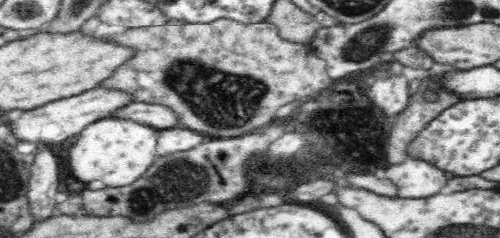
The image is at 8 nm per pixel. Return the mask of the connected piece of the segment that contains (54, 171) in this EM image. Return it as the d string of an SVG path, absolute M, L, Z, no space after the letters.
M49 148L35 154L35 162L29 168L27 194L33 216L45 219L53 216L51 212L57 206L57 194L64 190L61 183L63 160Z

